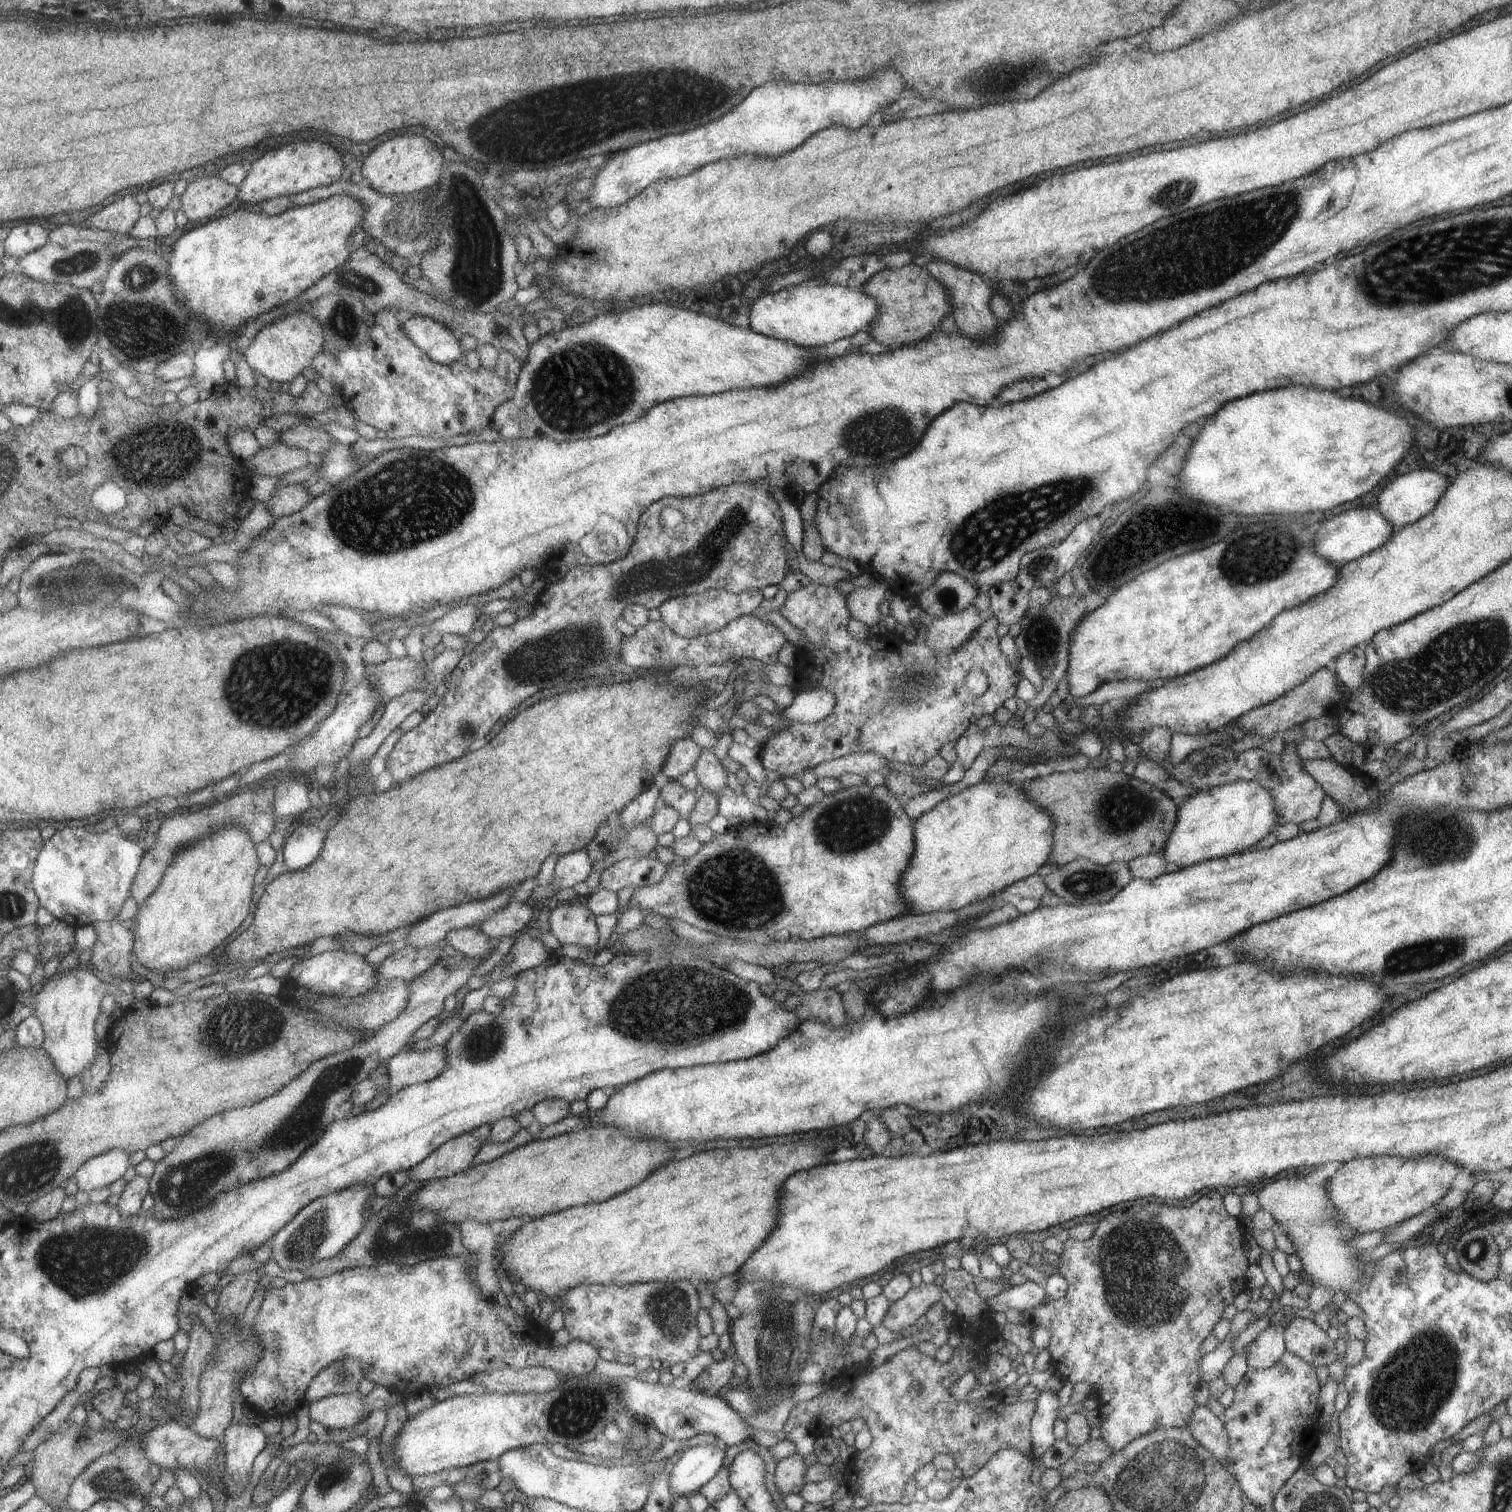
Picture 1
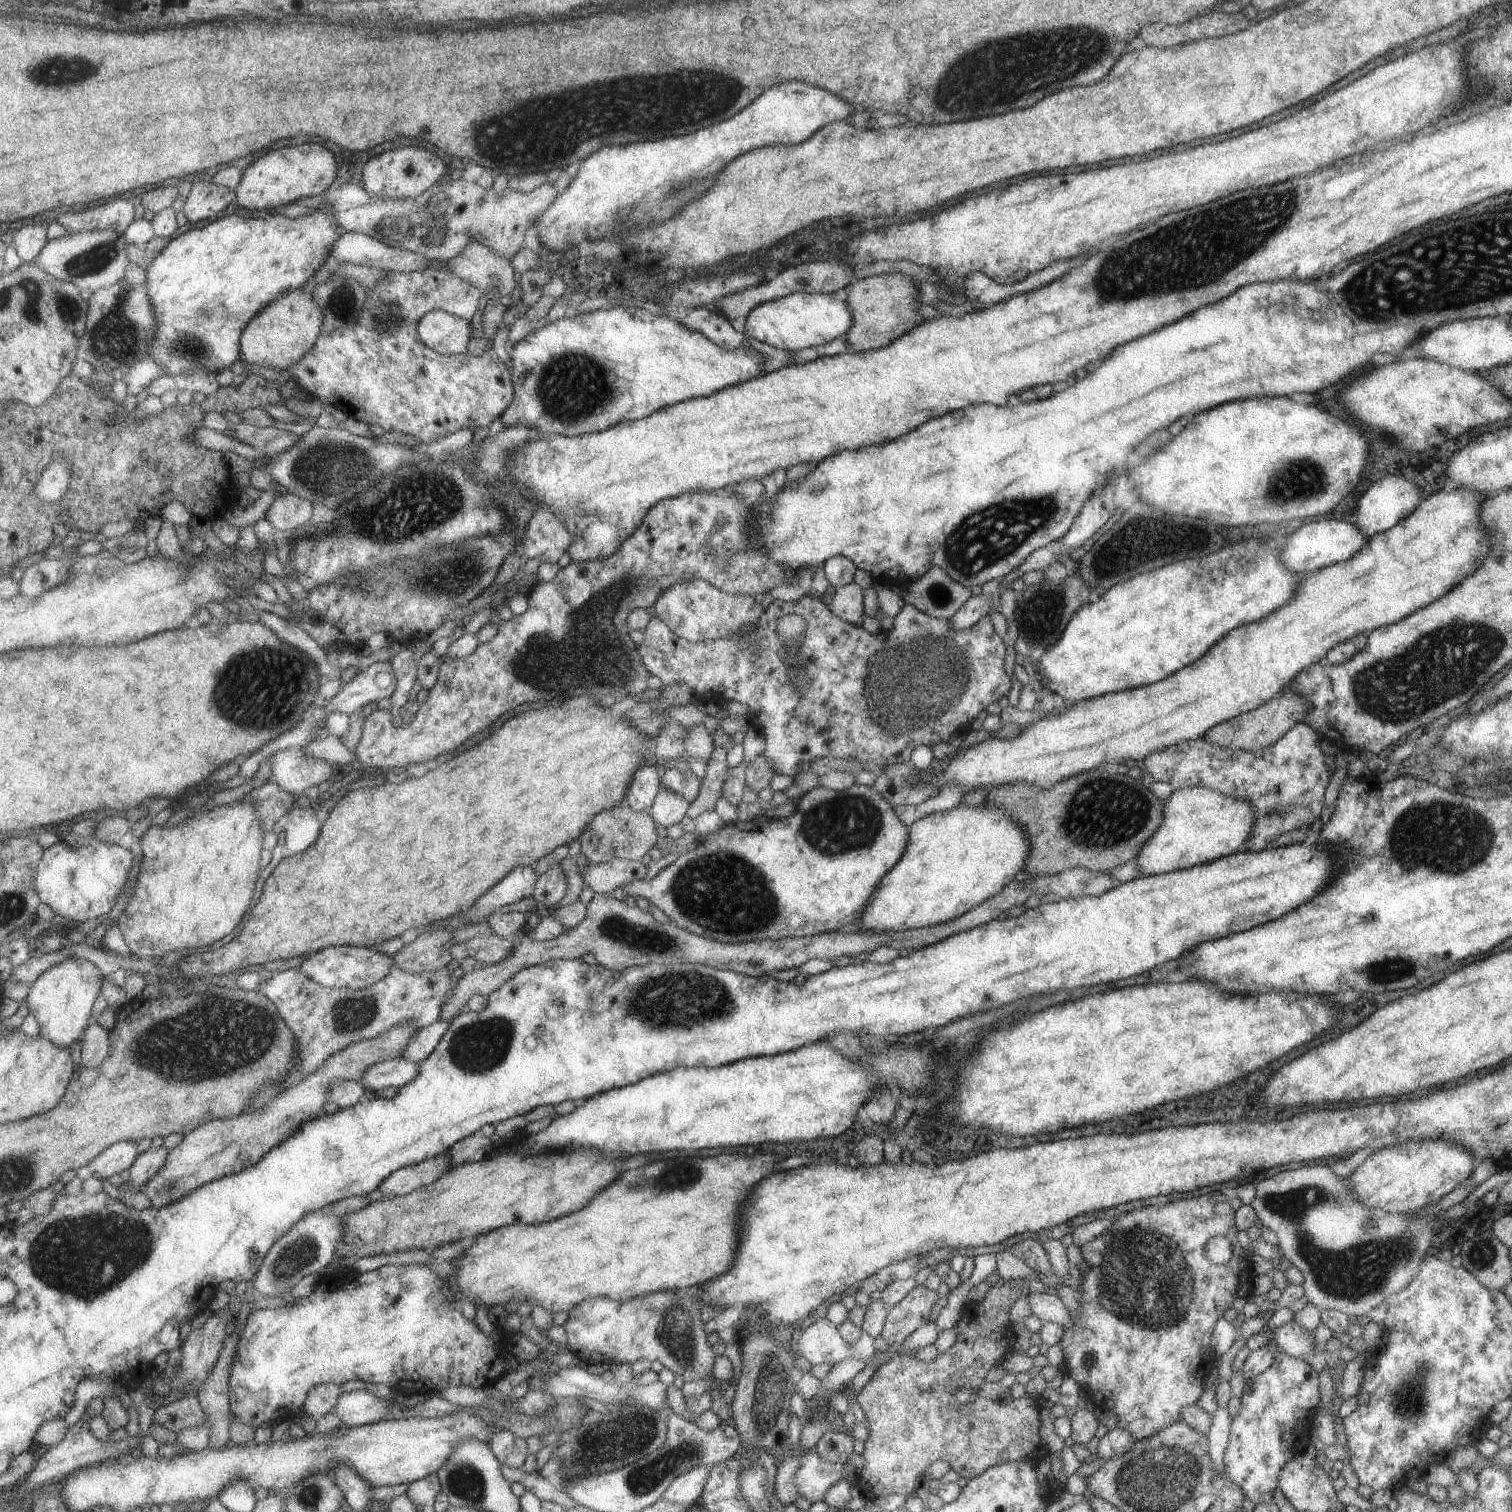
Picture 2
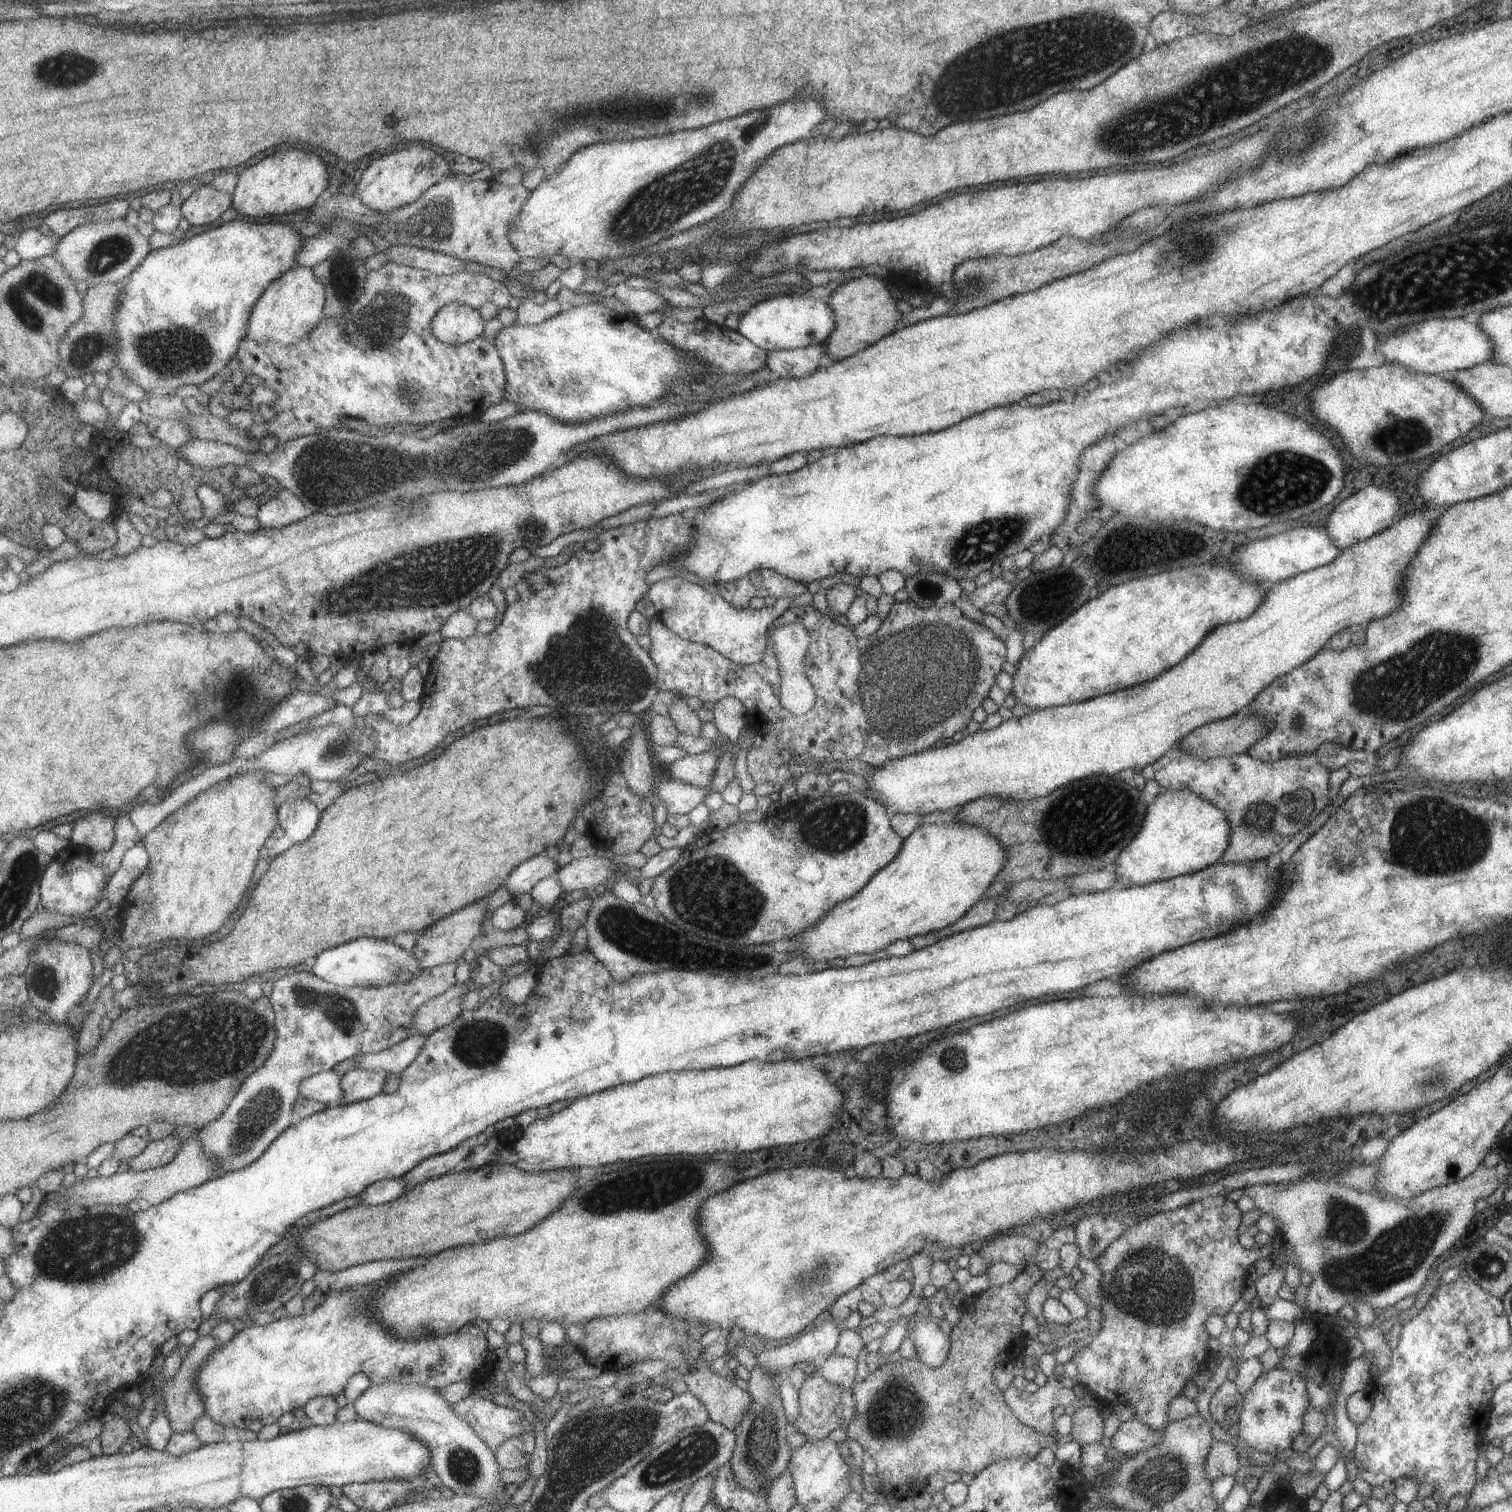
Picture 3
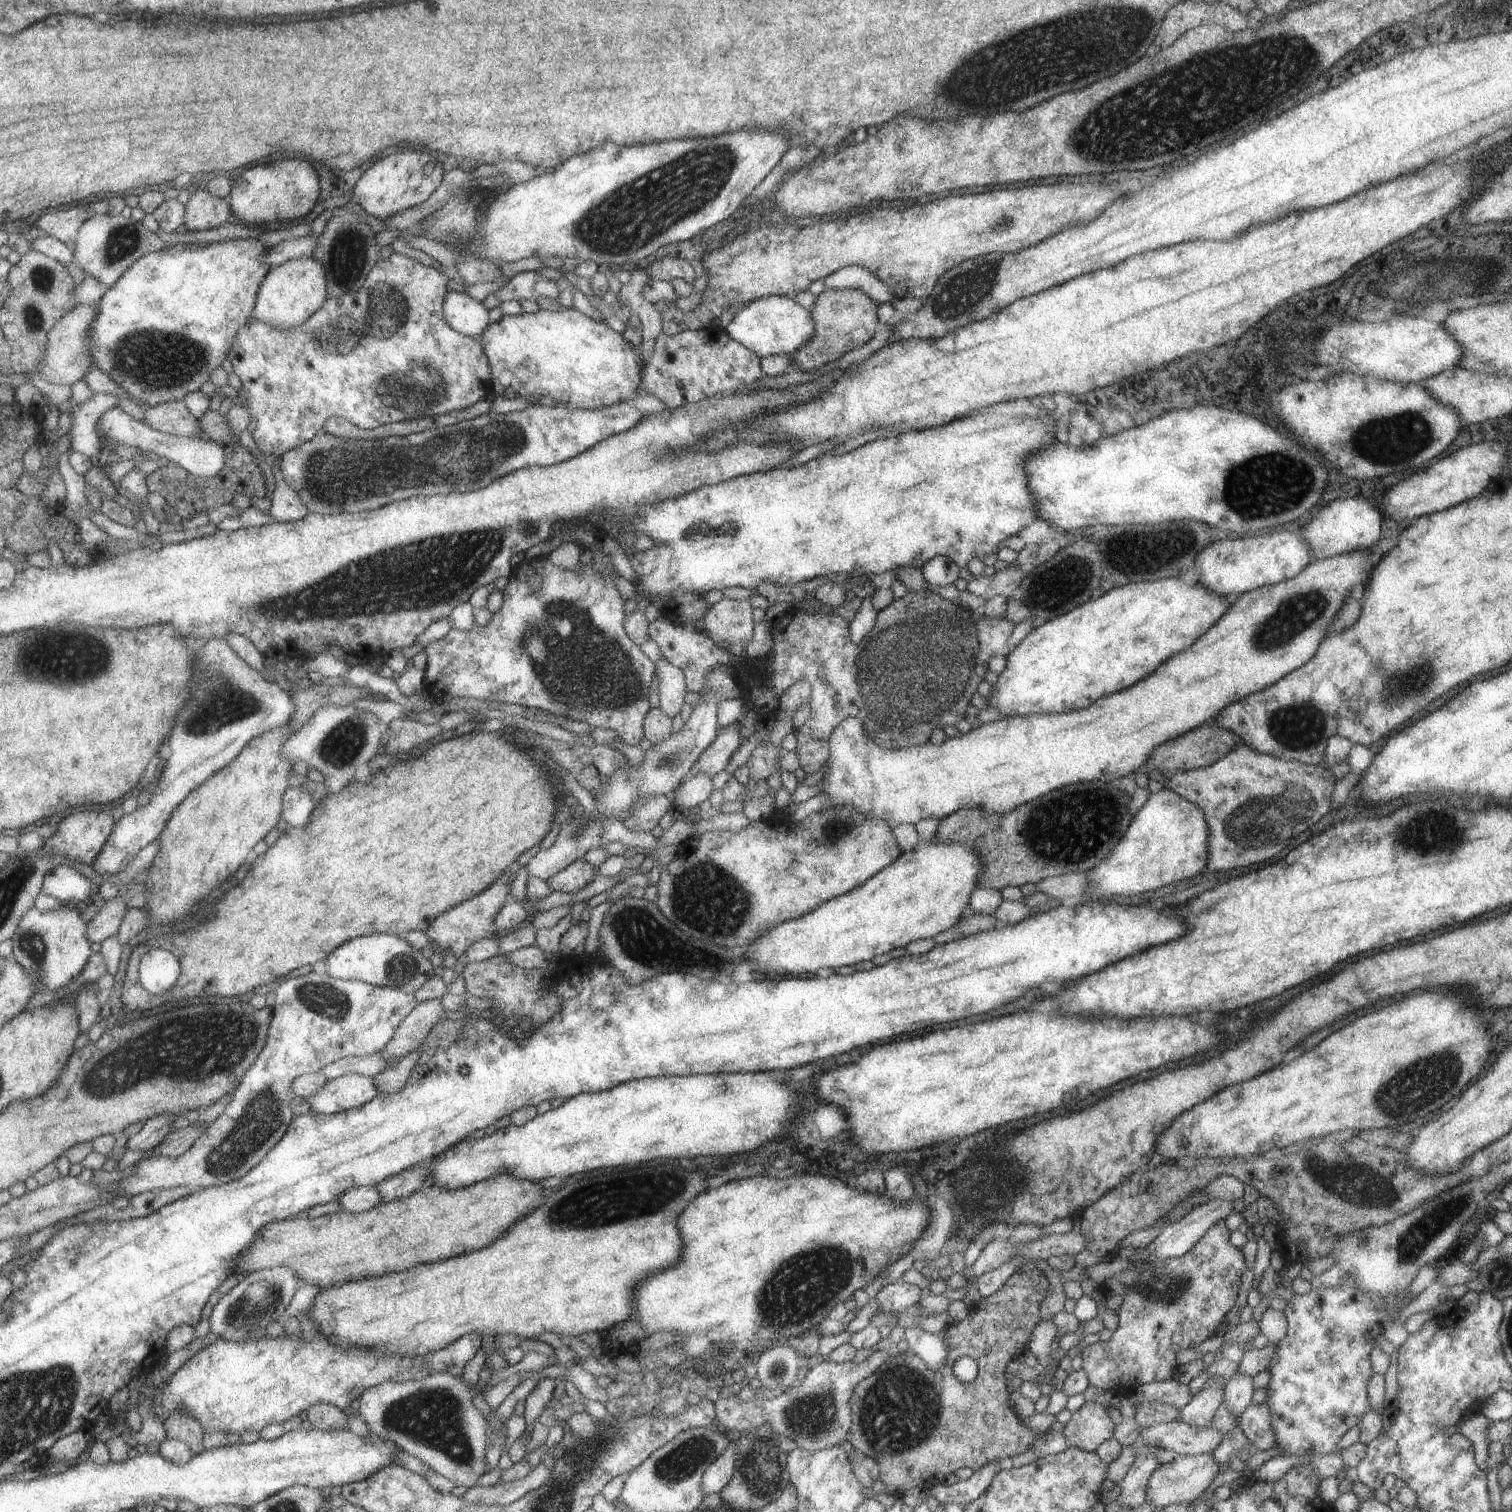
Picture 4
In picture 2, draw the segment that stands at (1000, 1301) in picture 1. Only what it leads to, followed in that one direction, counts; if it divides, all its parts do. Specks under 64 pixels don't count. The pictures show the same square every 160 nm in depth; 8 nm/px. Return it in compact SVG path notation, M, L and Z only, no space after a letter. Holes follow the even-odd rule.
M1054 1293L1027 1294L1031 1314L1043 1323L1057 1323L1065 1329L1074 1325L1074 1320L1067 1313L1067 1308Z

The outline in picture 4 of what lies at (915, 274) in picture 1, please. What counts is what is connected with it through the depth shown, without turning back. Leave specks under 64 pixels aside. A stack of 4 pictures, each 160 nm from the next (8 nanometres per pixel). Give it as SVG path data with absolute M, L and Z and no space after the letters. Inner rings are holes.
M827 289L816 296L809 309L814 331L807 343L803 343L790 355L793 369L811 373L823 365L839 360L846 352L859 348L873 336L877 326L877 305L859 289Z

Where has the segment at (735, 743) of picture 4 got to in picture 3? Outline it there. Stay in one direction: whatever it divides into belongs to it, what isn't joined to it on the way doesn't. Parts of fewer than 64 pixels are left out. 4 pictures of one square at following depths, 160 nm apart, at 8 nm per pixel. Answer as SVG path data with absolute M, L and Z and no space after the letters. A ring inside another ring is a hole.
M720 734L712 741L711 748L696 755L685 755L680 759L669 763L670 776L678 781L687 784L697 785L703 788L709 788L718 763L718 758L727 751L730 746L724 748L724 737Z

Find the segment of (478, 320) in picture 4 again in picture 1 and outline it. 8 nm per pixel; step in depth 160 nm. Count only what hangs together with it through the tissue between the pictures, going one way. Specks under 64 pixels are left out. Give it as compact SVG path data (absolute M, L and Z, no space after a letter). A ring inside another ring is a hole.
M412 315L401 323L405 336L423 351L428 359L439 364L449 364L461 356L459 338L443 323L421 315Z

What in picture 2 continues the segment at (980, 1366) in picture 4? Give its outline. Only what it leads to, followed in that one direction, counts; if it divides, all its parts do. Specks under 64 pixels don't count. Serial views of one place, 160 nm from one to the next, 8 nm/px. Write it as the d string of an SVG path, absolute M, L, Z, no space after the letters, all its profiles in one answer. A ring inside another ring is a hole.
M998 1279L989 1287L982 1300L975 1300L971 1308L963 1308L963 1316L959 1317L953 1328L955 1342L944 1353L938 1353L930 1362L917 1360L911 1355L897 1355L873 1371L856 1396L856 1401L864 1412L868 1437L864 1440L864 1464L857 1470L855 1492L863 1494L867 1500L887 1494L901 1494L907 1498L914 1494L919 1475L925 1473L933 1460L947 1462L960 1477L970 1479L979 1476L990 1466L1005 1461L1023 1461L1035 1467L1045 1458L1043 1441L1038 1433L1040 1416L1037 1404L1028 1395L1016 1398L1014 1403L996 1399L983 1400L981 1397L964 1403L956 1399L958 1389L977 1391L984 1383L987 1370L1015 1348L1013 1324L1009 1322L1008 1310L1014 1300L1029 1292L1029 1284L1025 1279Z

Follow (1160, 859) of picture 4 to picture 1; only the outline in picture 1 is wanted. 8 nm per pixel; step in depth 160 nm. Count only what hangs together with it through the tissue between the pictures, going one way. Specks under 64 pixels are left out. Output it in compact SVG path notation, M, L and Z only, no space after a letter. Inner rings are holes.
M1237 781L1198 790L1176 807L1177 816L1159 852L1168 869L1177 869L1240 853L1276 826L1271 797L1260 783Z

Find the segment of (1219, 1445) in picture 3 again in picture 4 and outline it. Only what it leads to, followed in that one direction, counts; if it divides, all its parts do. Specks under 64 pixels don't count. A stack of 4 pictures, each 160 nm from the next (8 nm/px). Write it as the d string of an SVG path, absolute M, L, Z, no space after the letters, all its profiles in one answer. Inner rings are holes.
M1212 1452L1198 1455L1176 1455L1171 1462L1158 1464L1146 1480L1145 1502L1154 1508L1163 1508L1171 1503L1190 1504L1193 1502L1219 1473L1217 1471L1218 1464L1211 1460L1211 1454Z

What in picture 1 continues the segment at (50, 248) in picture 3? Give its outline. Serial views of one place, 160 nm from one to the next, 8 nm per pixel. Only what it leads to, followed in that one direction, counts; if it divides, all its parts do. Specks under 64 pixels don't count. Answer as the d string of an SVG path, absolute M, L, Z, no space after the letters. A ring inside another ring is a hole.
M22 224L10 231L6 244L6 256L20 259L49 242L49 231L39 224Z

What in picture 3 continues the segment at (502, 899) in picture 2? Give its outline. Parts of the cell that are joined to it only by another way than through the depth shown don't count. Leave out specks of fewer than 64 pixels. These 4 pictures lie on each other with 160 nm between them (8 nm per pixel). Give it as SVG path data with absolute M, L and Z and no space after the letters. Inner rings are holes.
M546 851L521 861L504 882L508 892L513 897L517 893L529 893L533 885L542 878L551 877L559 869L556 857L549 857Z

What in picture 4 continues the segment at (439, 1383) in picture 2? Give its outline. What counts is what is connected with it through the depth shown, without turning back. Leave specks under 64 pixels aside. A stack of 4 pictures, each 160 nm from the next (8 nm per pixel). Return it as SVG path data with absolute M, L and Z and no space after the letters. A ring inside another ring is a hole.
M314 1330L310 1334L302 1333L296 1337L285 1334L284 1337L272 1338L267 1335L258 1342L250 1337L243 1342L219 1338L206 1348L202 1348L181 1370L161 1384L153 1399L153 1413L158 1420L165 1422L174 1413L185 1411L193 1418L199 1419L205 1431L209 1429L226 1433L258 1431L268 1424L282 1423L291 1416L298 1416L299 1412L317 1403L329 1403L340 1409L345 1408L352 1400L358 1399L366 1388L383 1381L419 1380L427 1373L449 1373L461 1377L463 1366L481 1347L480 1338L480 1334L467 1333L450 1342L445 1348L414 1357L399 1355L388 1357L379 1351L369 1351L361 1347L338 1349Z

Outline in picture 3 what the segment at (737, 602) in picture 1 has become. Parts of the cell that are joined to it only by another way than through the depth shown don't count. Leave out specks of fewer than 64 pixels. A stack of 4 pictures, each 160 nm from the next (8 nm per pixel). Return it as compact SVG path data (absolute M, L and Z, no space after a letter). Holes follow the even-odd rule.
M665 577L649 585L646 594L656 610L656 616L672 633L688 641L706 644L731 662L741 663L742 665L750 665L761 660L767 646L767 633L771 630L770 624L783 612L783 608L779 604L771 607L765 606L760 610L733 608L731 604L720 597L719 593L711 594L701 585L687 581L682 577Z

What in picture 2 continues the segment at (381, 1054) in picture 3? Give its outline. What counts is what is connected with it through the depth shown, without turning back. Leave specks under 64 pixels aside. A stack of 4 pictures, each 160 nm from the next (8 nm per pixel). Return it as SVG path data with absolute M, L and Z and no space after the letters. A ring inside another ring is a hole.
M435 1020L426 1027L417 1029L412 1037L409 1037L407 1044L404 1044L399 1056L410 1060L412 1063L418 1063L427 1058L437 1042L440 1041L441 1035L447 1030L450 1020L443 1022Z

